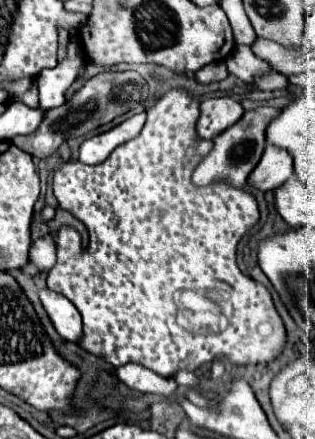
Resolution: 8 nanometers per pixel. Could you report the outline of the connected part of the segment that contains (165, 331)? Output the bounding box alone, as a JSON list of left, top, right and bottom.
[47,90,285,376]

